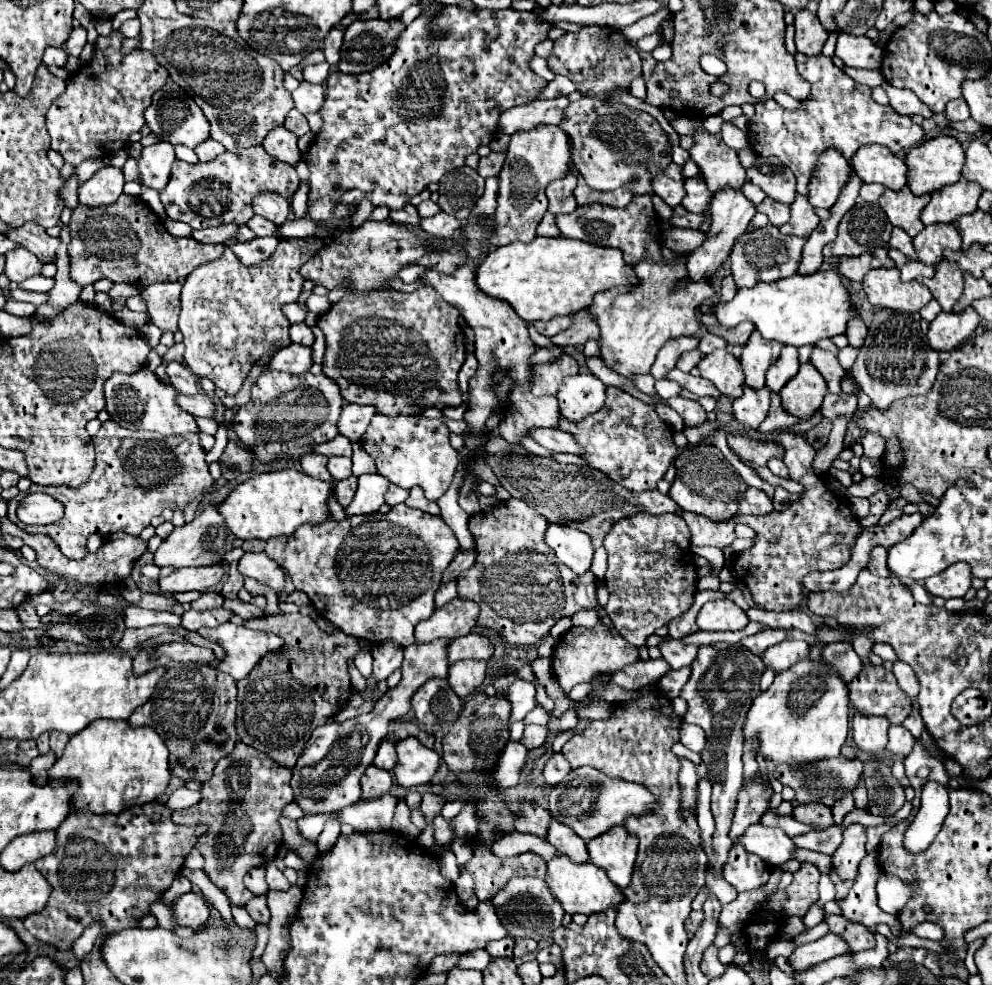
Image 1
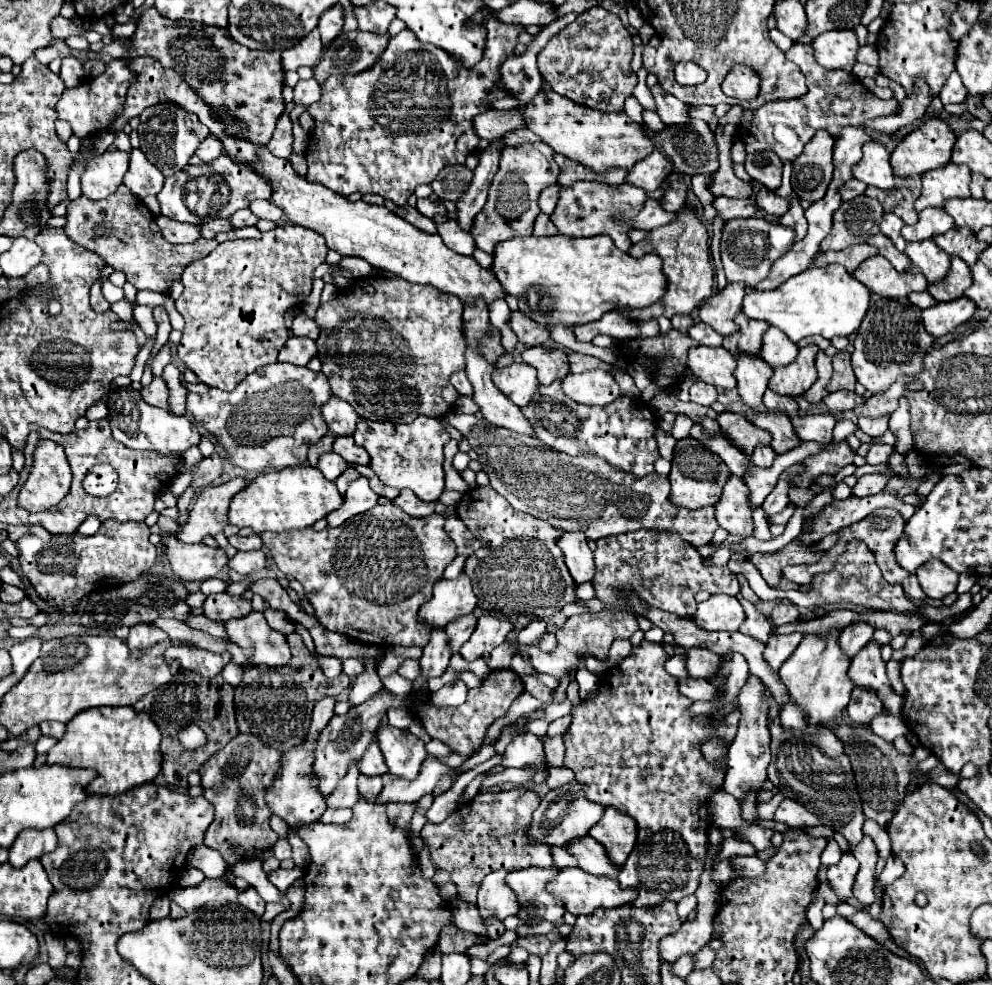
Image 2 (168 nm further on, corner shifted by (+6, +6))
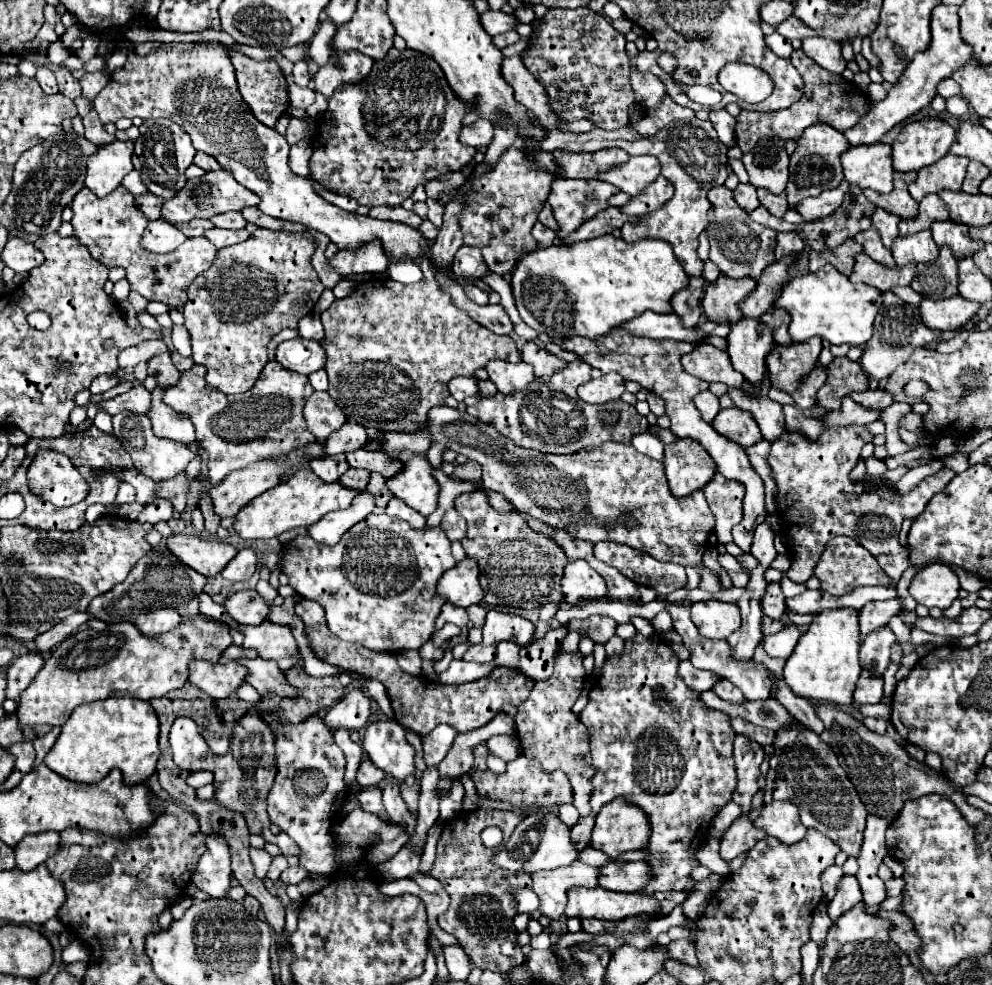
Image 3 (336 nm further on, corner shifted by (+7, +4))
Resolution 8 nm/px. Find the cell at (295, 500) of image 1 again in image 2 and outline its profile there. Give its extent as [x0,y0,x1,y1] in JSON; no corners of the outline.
[229,467,341,533]

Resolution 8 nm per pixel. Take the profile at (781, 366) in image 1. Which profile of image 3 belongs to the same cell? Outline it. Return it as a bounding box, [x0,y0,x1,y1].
[762,309,792,347]

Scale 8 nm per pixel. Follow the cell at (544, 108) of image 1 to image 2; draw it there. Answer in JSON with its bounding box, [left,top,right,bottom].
[473,109,525,141]

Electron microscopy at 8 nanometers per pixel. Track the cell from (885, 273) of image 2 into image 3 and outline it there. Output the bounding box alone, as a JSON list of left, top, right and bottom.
[850,253,916,293]

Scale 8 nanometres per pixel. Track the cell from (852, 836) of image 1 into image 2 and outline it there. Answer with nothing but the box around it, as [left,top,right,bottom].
[827,853,859,901]

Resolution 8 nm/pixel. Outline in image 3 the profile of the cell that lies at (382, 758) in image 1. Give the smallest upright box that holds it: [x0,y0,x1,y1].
[356,759,384,787]

